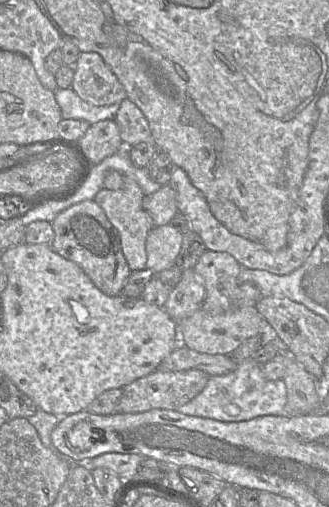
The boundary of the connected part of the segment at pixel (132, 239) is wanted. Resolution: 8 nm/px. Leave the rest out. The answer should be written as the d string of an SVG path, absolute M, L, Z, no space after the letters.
M122 175L123 187L120 190L100 190L94 200L103 209L107 218L117 230L124 258L130 271L139 271L146 268L145 242L149 231L154 227L150 216L143 209L145 197L139 184L133 178Z

